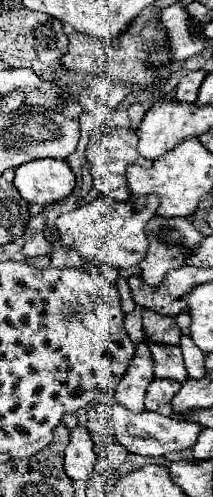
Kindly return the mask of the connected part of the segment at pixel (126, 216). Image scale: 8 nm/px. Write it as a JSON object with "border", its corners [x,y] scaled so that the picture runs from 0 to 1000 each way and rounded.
{"border":[[[498,392],[357,416],[329,429],[291,429],[263,441],[263,461],[282,469],[282,485],[329,501],[357,501],[376,517],[413,529],[423,541],[460,541],[479,529],[526,529],[545,537],[620,537],[648,533],[695,501],[695,485],[676,473],[685,449],[732,433],[751,400],[732,392],[685,392],[657,416],[610,404],[545,404]]]}

